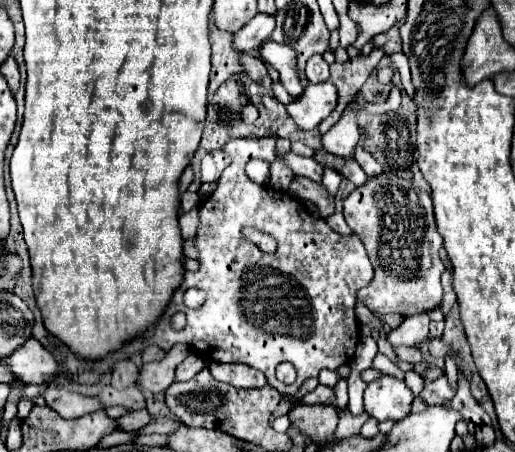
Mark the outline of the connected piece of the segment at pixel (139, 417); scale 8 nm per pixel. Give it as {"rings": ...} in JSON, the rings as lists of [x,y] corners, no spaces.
{"rings":[[[145,408],[143,410],[133,410],[133,412],[119,418],[119,430],[125,430],[125,432],[139,430],[141,426],[149,424],[149,420],[151,420],[151,414]]]}

